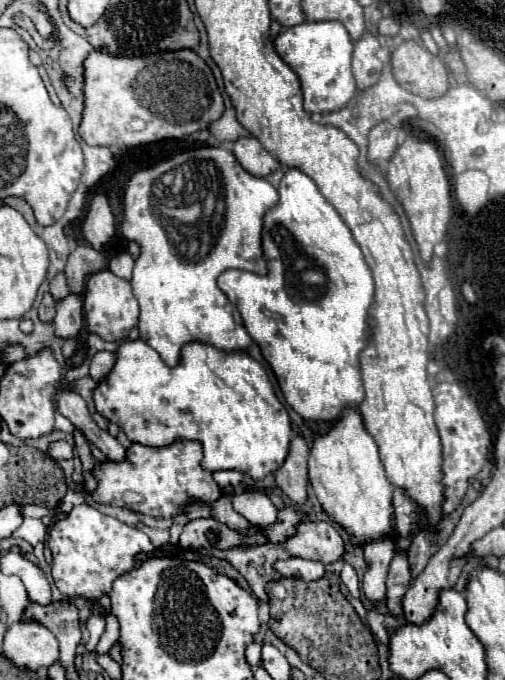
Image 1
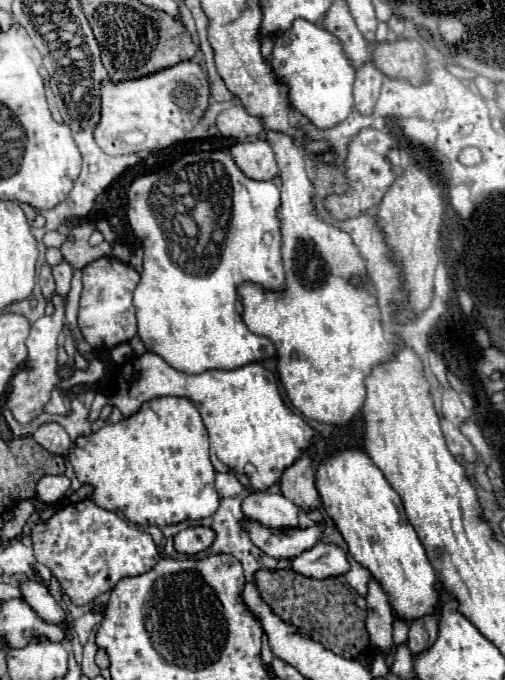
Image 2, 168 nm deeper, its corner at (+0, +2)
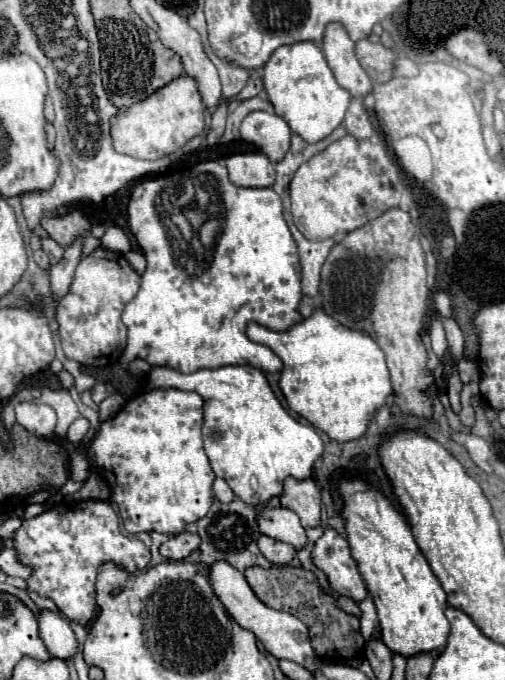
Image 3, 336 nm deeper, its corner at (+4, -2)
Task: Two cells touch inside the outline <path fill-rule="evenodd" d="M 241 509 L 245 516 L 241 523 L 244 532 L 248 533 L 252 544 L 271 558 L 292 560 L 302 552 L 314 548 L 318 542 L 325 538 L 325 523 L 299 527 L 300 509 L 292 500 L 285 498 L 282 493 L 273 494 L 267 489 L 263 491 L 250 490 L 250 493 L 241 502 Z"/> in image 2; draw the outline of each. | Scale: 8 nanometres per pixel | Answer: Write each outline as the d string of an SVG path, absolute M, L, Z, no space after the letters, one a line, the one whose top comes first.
M270 490L253 491L241 502L242 513L268 528L299 527L298 506L282 493L273 494Z
M244 517L241 523L252 544L271 558L292 560L323 541L325 523L307 527L268 528Z

